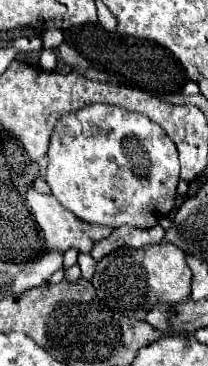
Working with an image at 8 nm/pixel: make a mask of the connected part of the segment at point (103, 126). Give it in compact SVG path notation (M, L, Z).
M92 104L74 114L66 114L52 132L46 182L54 198L58 198L58 202L66 210L76 214L76 218L88 224L100 224L108 228L152 228L174 210L178 198L178 180L180 166L174 142L158 124L150 122L144 114L108 104Z

